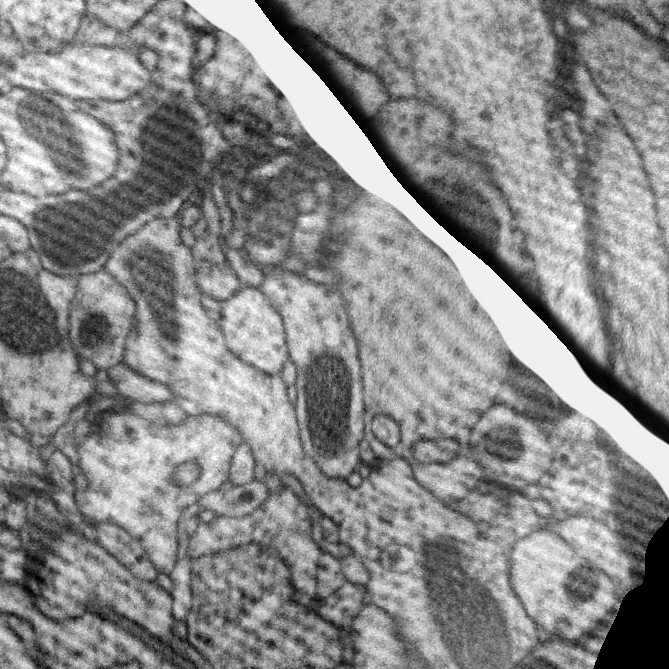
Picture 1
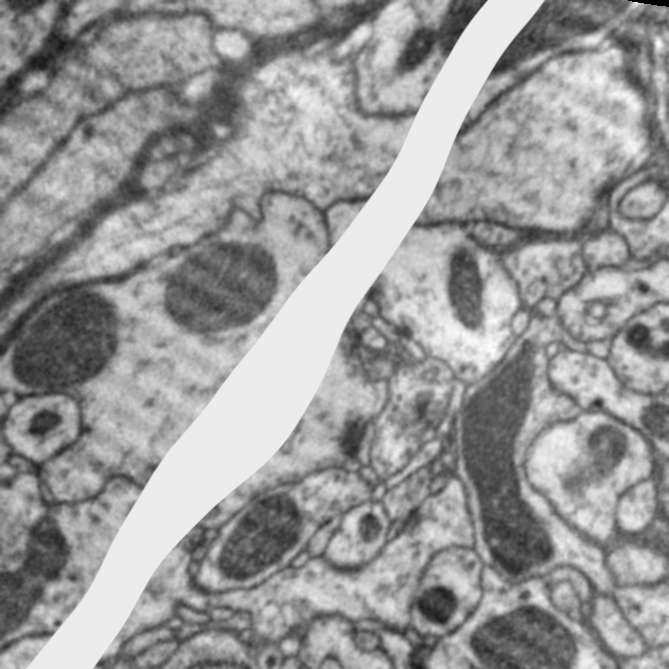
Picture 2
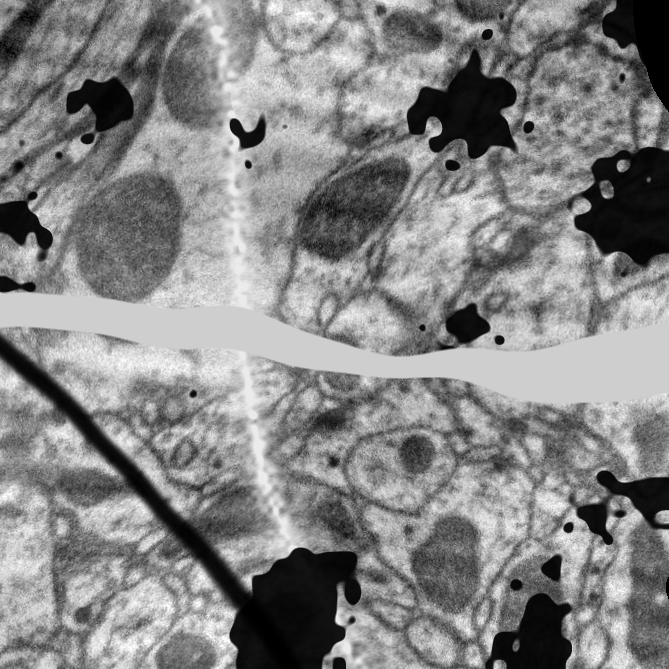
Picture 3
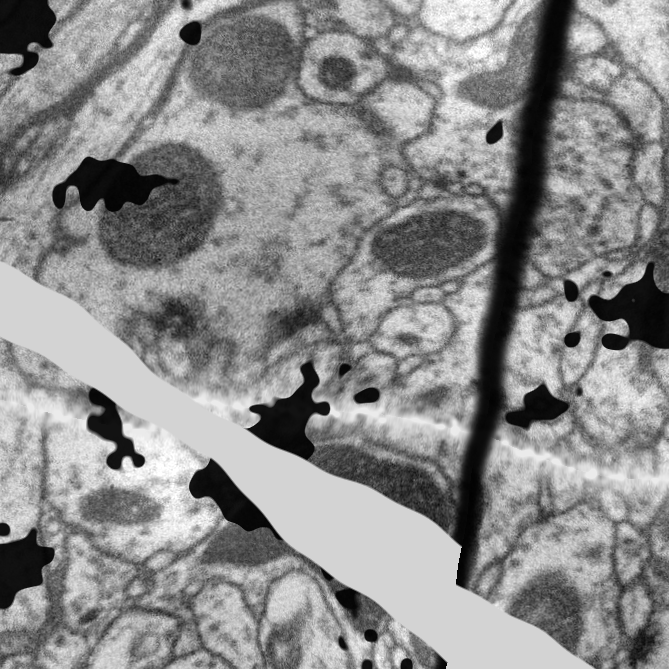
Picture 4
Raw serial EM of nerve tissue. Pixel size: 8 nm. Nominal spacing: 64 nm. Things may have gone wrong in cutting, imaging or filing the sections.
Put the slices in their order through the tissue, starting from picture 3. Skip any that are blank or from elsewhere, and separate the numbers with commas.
3, 2, 4, 1

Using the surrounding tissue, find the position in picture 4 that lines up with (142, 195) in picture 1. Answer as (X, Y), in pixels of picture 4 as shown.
(349, 473)

